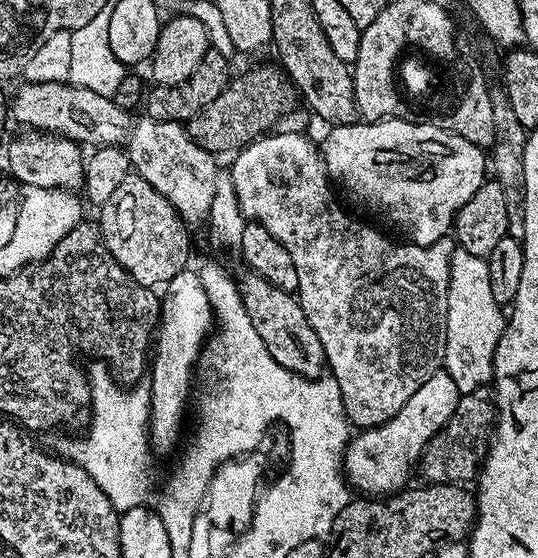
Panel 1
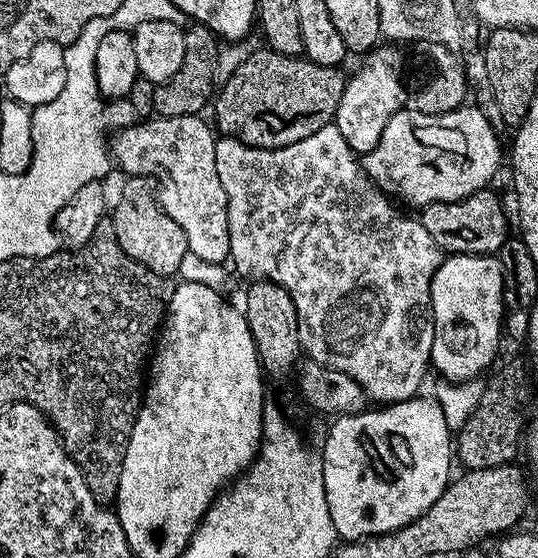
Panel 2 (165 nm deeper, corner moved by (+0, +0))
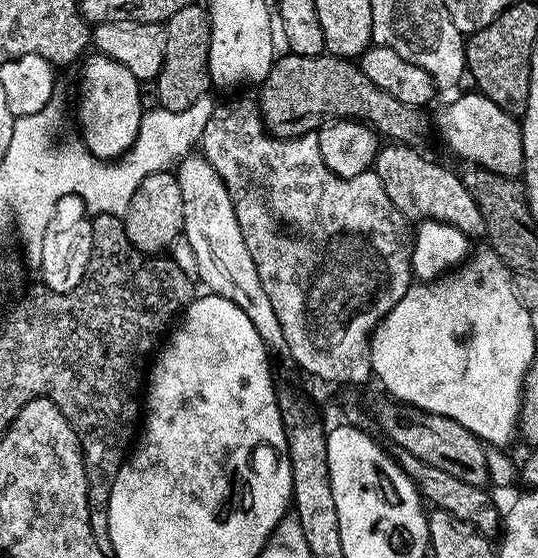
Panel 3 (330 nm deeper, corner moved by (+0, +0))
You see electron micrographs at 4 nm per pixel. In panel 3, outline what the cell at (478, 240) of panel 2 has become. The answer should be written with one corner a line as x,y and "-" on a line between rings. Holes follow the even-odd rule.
388,142
377,152
374,171
390,202
398,206
410,222
437,220
462,230
462,234
470,238
483,237
486,222
482,222
482,210
478,210
478,202
474,202
470,190
466,190
463,179
420,151
416,146

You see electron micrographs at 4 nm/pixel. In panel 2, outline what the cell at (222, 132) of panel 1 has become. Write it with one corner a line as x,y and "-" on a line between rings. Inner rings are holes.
264,46
254,50
248,58
234,71
232,77
219,89
214,100
216,120
214,128
220,136
232,136
252,148
281,148
290,146
302,138
310,138
322,126
333,123
336,119
338,102
342,102
342,90
346,79
339,67
318,66
313,60
300,56
278,54

